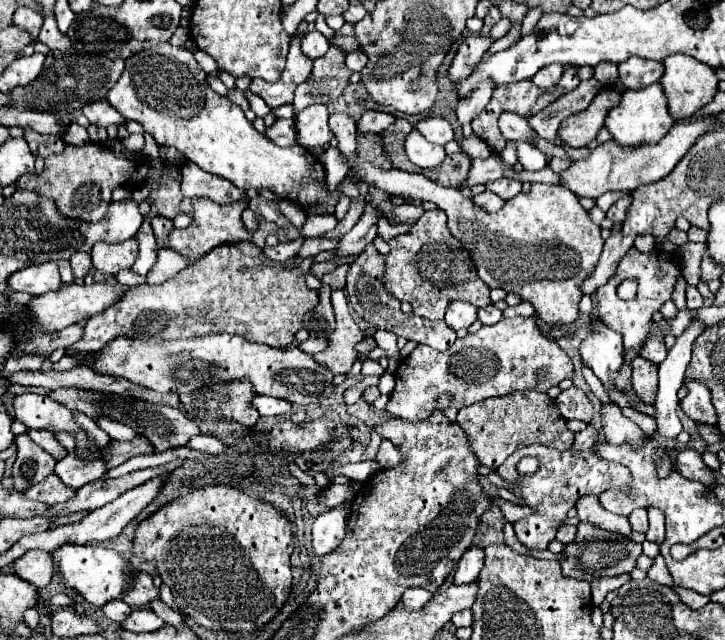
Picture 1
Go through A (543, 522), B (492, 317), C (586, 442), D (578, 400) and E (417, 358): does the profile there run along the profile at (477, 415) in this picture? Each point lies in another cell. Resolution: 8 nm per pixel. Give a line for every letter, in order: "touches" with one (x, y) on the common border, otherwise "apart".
A: touches (530, 445)
B: apart
C: touches (573, 440)
D: touches (558, 411)
E: touches (496, 397)

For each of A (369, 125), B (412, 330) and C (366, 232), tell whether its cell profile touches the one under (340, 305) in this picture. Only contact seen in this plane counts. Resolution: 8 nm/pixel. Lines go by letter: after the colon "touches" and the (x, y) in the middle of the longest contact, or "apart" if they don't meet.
A: apart
B: touches (346, 299)
C: apart

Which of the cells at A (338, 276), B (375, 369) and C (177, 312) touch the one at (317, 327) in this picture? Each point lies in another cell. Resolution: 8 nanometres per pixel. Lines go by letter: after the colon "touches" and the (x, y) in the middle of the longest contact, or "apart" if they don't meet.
A: touches (329, 286)
B: apart
C: touches (312, 309)

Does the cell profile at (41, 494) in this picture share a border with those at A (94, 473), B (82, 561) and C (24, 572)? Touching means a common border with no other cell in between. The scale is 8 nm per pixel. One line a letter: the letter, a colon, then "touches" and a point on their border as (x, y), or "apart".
A: touches (63, 482)
B: apart
C: apart

